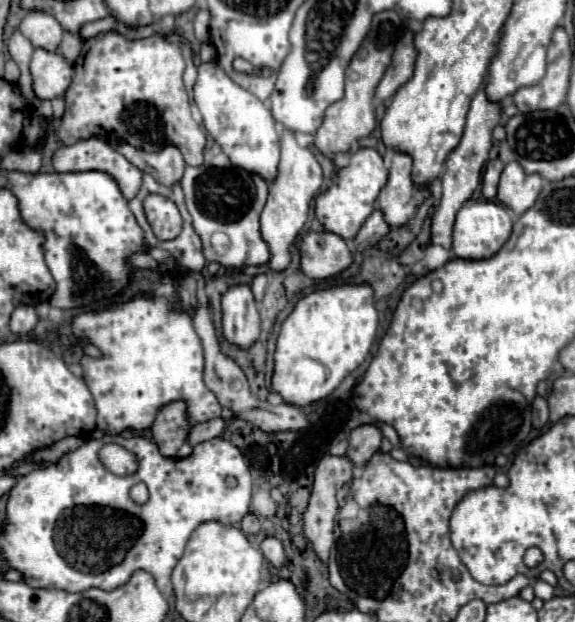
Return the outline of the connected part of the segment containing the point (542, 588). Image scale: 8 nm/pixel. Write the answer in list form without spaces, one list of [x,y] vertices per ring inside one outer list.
[[[538,579],[538,581],[534,583],[534,593],[536,593],[536,597],[540,597],[542,601],[548,601],[548,599],[554,595],[554,589],[552,589],[546,581]]]

